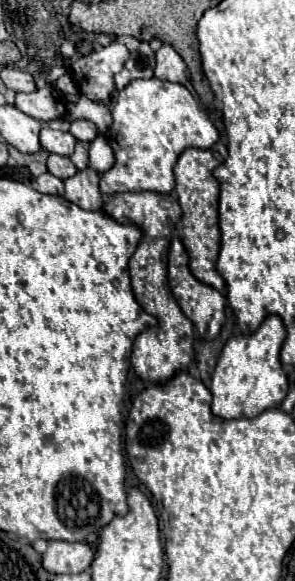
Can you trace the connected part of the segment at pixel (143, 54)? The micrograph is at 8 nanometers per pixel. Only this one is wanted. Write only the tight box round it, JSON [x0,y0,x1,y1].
[115,43,155,89]

